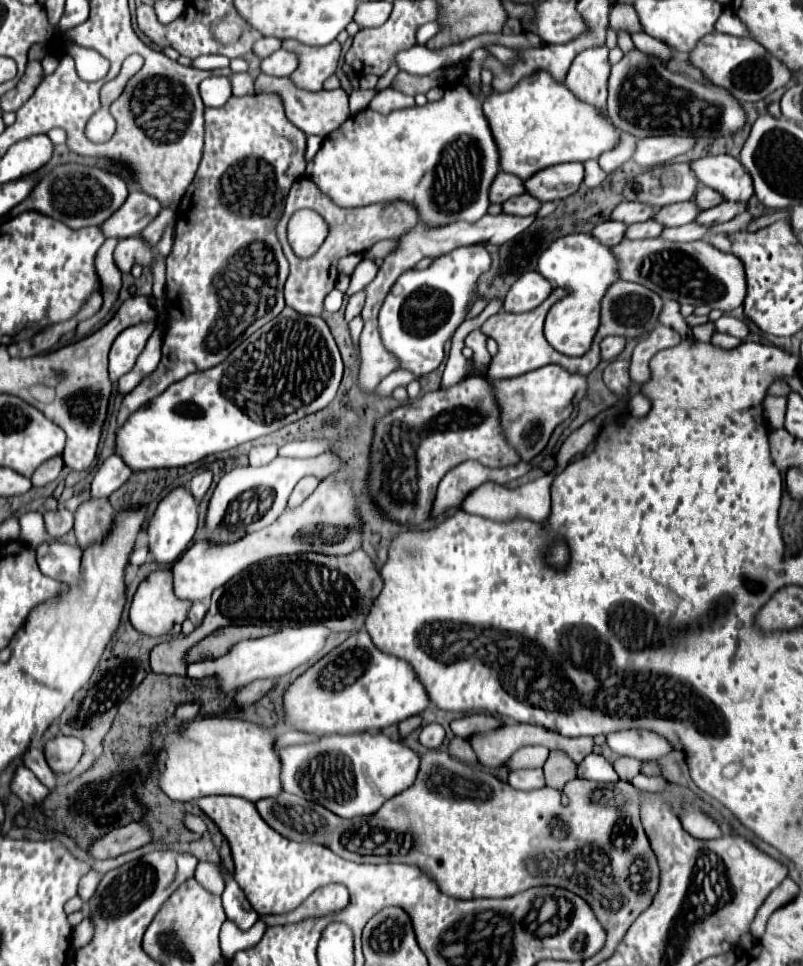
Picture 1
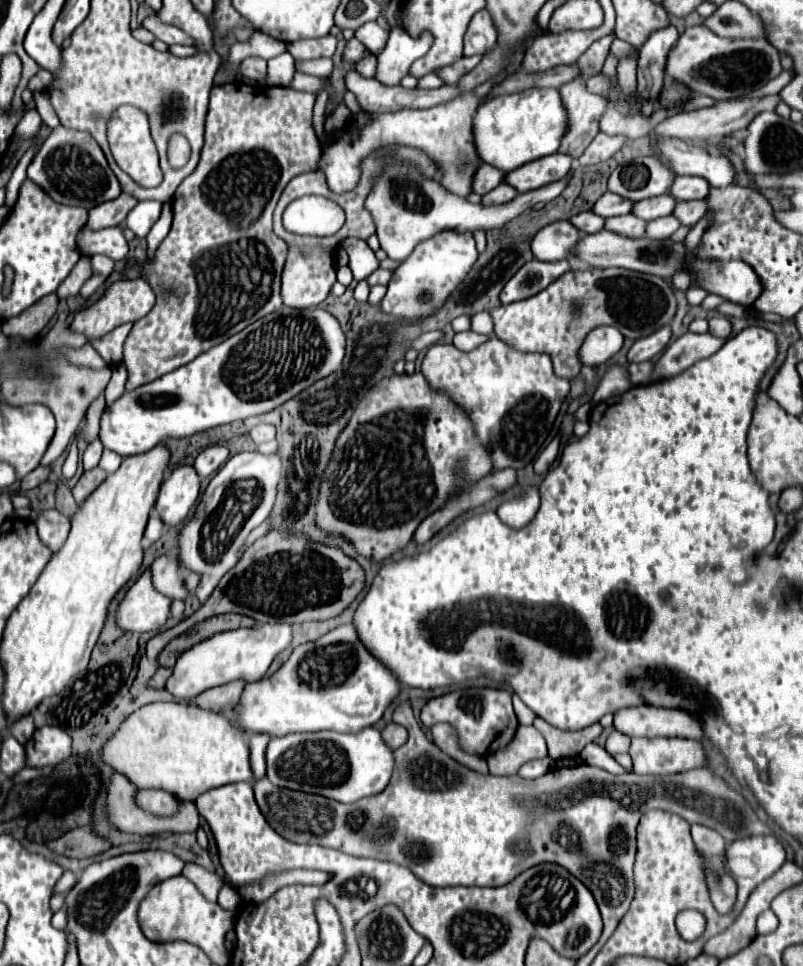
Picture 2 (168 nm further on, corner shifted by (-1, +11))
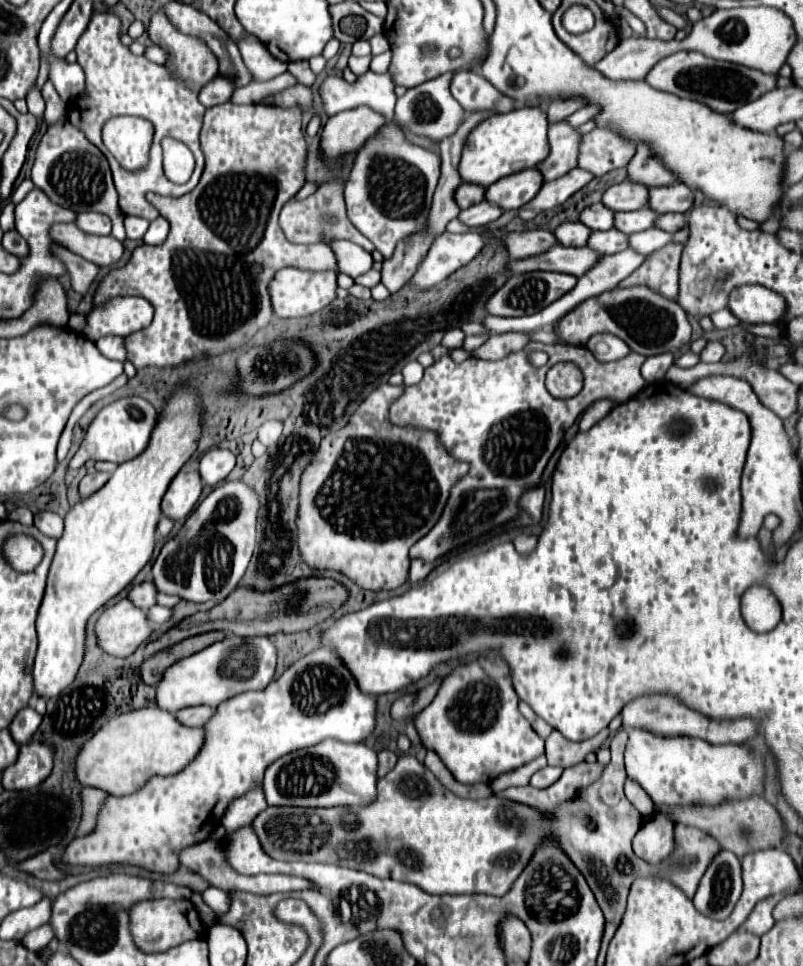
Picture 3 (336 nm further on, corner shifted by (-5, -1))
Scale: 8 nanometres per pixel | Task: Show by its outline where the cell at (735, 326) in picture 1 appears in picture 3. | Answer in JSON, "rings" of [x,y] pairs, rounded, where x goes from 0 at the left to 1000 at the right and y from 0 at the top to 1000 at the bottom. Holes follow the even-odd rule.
{"rings":[[[883,353],[880,359],[873,363],[870,372],[873,372],[873,376],[893,376],[893,374],[898,374],[900,365],[903,365],[903,359],[898,355]]]}

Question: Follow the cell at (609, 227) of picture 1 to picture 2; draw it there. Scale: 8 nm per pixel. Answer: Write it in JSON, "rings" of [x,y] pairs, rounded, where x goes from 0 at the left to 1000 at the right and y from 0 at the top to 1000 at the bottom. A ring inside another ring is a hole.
{"rings":[[[729,218],[729,220],[714,223],[711,231],[719,237],[724,237],[724,241],[746,241],[753,235],[753,227],[743,225],[743,220],[738,220],[738,218]]]}

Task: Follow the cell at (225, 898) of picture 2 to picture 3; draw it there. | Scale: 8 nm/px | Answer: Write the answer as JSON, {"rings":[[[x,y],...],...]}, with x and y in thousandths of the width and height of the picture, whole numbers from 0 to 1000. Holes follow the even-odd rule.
{"rings":[[[258,918],[253,924],[253,933],[268,943],[268,945],[280,945],[285,941],[285,929],[278,920],[270,918]]]}

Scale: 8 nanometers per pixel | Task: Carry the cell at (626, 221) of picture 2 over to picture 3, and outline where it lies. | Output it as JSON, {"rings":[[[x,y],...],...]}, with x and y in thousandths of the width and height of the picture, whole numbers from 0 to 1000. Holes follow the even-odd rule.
{"rings":[[[758,237],[758,239],[738,239],[738,245],[733,245],[731,256],[738,258],[741,262],[758,264],[758,262],[771,262],[781,258],[783,252],[778,241],[771,241],[768,237]]]}

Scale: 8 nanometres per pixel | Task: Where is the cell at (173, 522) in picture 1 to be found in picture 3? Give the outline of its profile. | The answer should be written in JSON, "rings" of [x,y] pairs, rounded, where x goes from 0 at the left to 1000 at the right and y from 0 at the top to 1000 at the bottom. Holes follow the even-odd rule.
{"rings":[[[225,486],[215,494],[215,498],[213,498],[213,502],[203,514],[203,521],[200,521],[203,533],[213,535],[215,539],[235,535],[235,531],[240,529],[240,525],[248,519],[250,506],[253,506],[253,502],[250,502],[248,490]]]}

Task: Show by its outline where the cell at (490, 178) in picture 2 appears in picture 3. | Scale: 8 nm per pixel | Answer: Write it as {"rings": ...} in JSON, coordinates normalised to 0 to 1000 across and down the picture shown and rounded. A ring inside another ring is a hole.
{"rings":[[[574,189],[569,194],[569,212],[574,212],[574,216],[582,216],[592,210],[599,210],[604,206],[604,196],[589,189]]]}

